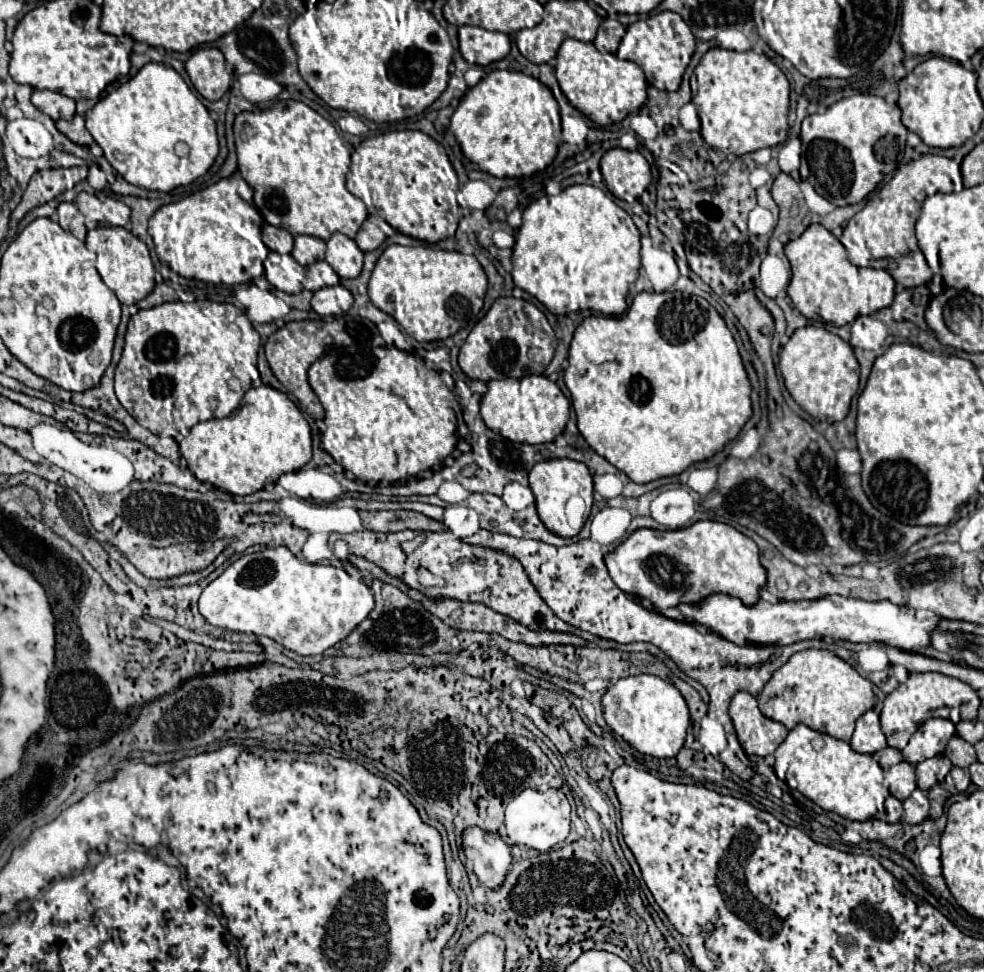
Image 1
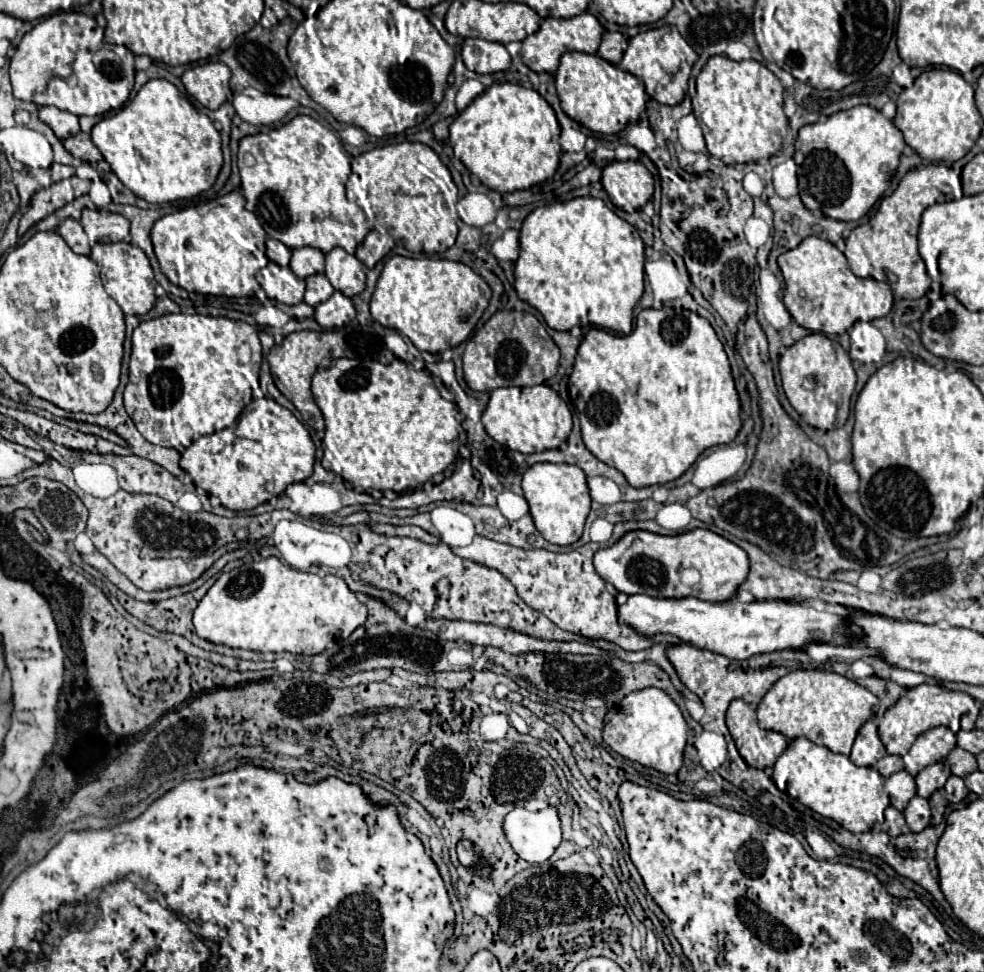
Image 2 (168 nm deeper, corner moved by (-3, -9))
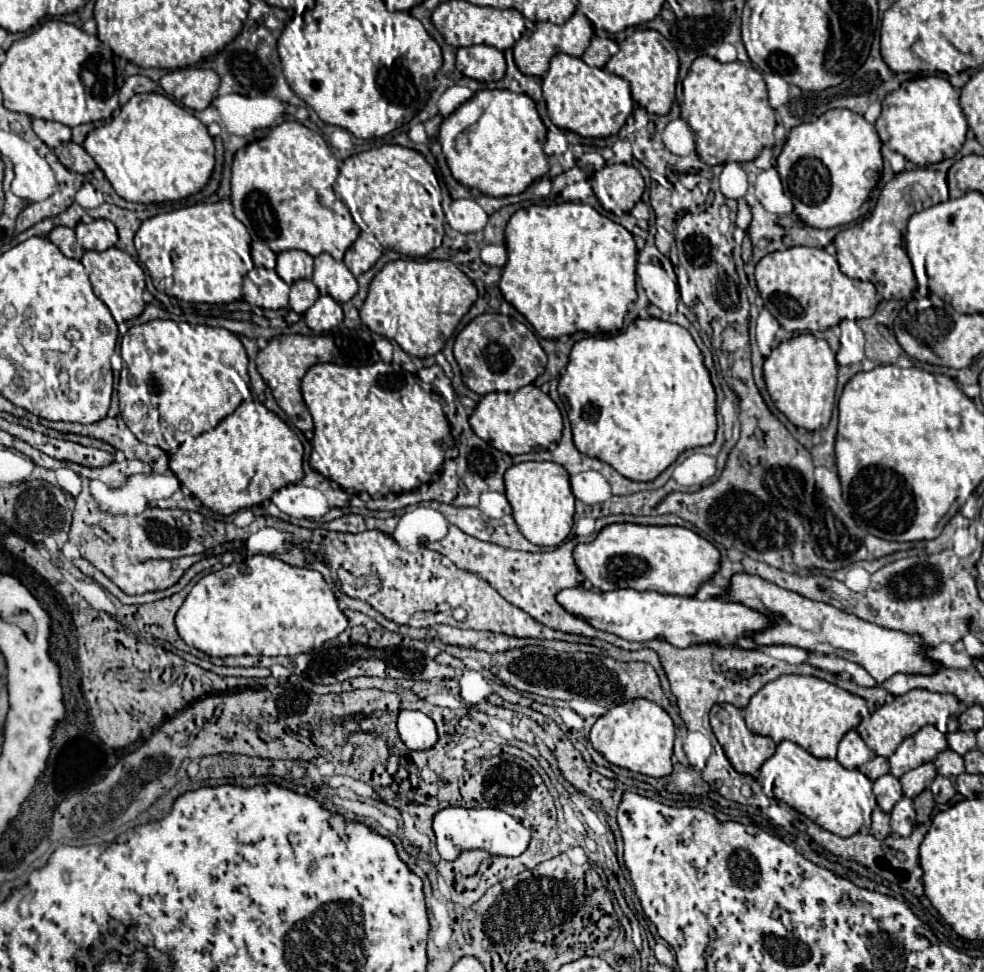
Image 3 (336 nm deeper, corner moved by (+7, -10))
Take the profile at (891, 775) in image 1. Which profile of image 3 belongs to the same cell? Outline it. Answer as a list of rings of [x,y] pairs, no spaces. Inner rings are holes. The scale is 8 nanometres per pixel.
[[[884,774],[882,778],[874,782],[874,796],[876,796],[878,806],[888,814],[894,808],[894,804],[902,798],[900,780],[894,778],[892,774]]]

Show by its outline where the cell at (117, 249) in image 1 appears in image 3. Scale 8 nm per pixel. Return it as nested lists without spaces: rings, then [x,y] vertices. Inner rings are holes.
[[[108,248],[104,252],[84,252],[82,260],[84,268],[90,272],[90,282],[94,288],[94,294],[108,306],[112,318],[120,324],[126,320],[132,320],[136,316],[142,314],[144,310],[144,300],[142,300],[142,292],[144,292],[144,272],[142,268],[132,260],[130,254],[126,254],[120,248]]]

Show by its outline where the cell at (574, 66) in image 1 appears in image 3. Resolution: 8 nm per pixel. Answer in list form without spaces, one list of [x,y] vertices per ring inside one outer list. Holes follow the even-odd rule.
[[[558,54],[550,60],[550,70],[544,76],[542,92],[550,120],[562,128],[584,138],[608,138],[618,134],[634,108],[630,84],[602,68],[590,68],[582,58]]]

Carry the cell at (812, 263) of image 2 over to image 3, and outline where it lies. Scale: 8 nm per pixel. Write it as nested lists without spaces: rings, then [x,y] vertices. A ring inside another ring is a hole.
[[[796,246],[766,254],[756,264],[756,286],[766,310],[790,332],[824,332],[840,320],[860,320],[874,314],[880,298],[872,282],[848,278],[824,248]]]

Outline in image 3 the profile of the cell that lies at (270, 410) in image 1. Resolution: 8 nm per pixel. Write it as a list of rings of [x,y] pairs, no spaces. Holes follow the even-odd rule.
[[[242,402],[230,416],[226,416],[214,430],[200,434],[194,440],[186,440],[172,456],[170,470],[180,484],[192,492],[214,514],[230,516],[242,508],[252,508],[270,500],[270,496],[288,484],[302,480],[302,442],[276,414],[266,410],[260,402]]]

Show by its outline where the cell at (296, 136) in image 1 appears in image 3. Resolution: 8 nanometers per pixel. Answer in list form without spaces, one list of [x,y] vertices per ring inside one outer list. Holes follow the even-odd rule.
[[[282,122],[282,124],[278,124],[276,128],[272,128],[266,138],[256,140],[256,142],[252,142],[252,144],[240,148],[240,150],[234,154],[230,194],[230,200],[232,204],[234,204],[234,216],[246,226],[246,230],[248,230],[248,234],[250,234],[250,238],[252,238],[254,242],[260,242],[260,240],[266,242],[266,244],[270,246],[270,250],[274,250],[276,254],[278,254],[278,252],[284,252],[284,250],[302,250],[302,252],[308,252],[310,256],[318,256],[318,254],[322,254],[322,252],[328,252],[334,260],[342,260],[342,258],[344,258],[344,252],[346,252],[346,250],[354,244],[354,240],[358,238],[360,228],[358,228],[356,222],[352,220],[348,208],[334,196],[332,184],[336,182],[336,178],[338,178],[338,160],[334,158],[334,154],[332,154],[332,150],[330,150],[330,146],[326,144],[326,140],[324,140],[318,132],[306,128],[306,126],[300,124],[300,122]]]

